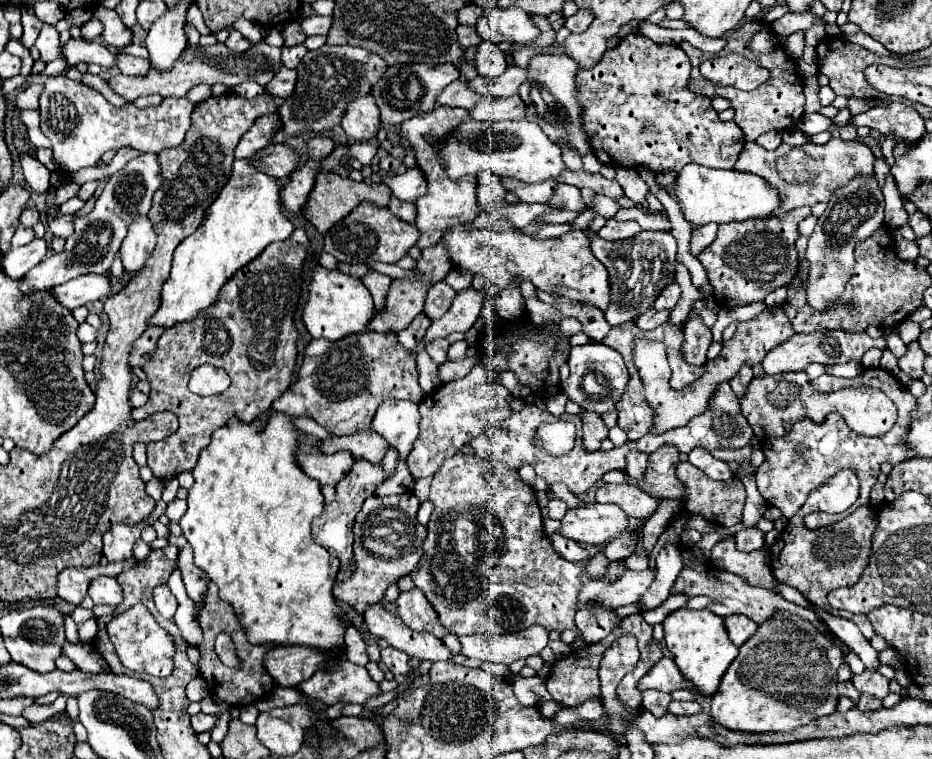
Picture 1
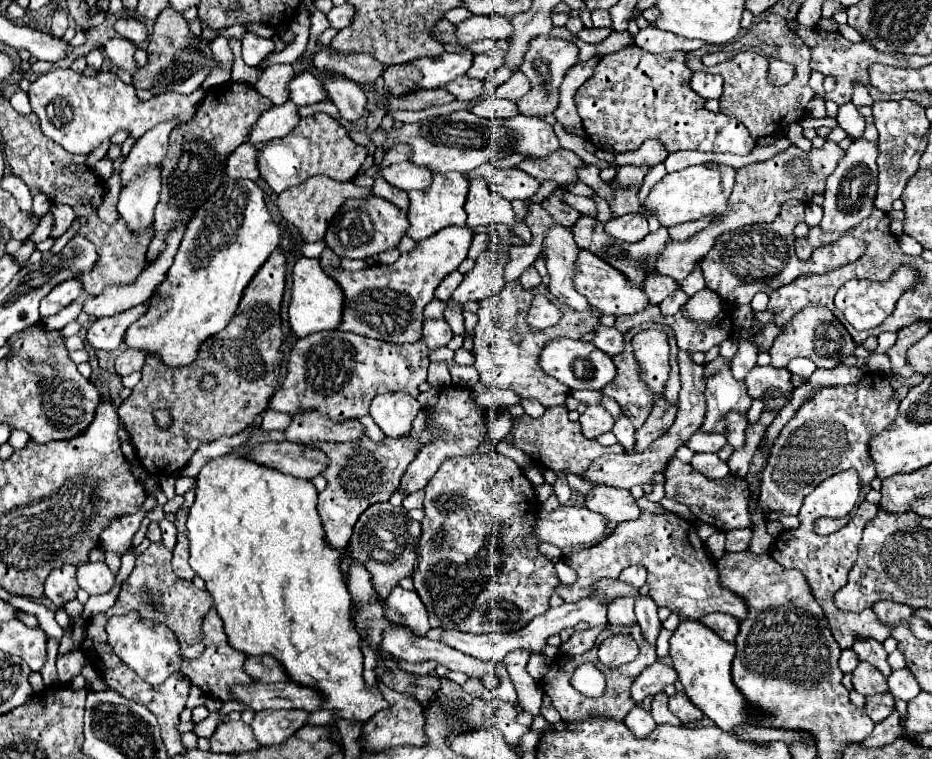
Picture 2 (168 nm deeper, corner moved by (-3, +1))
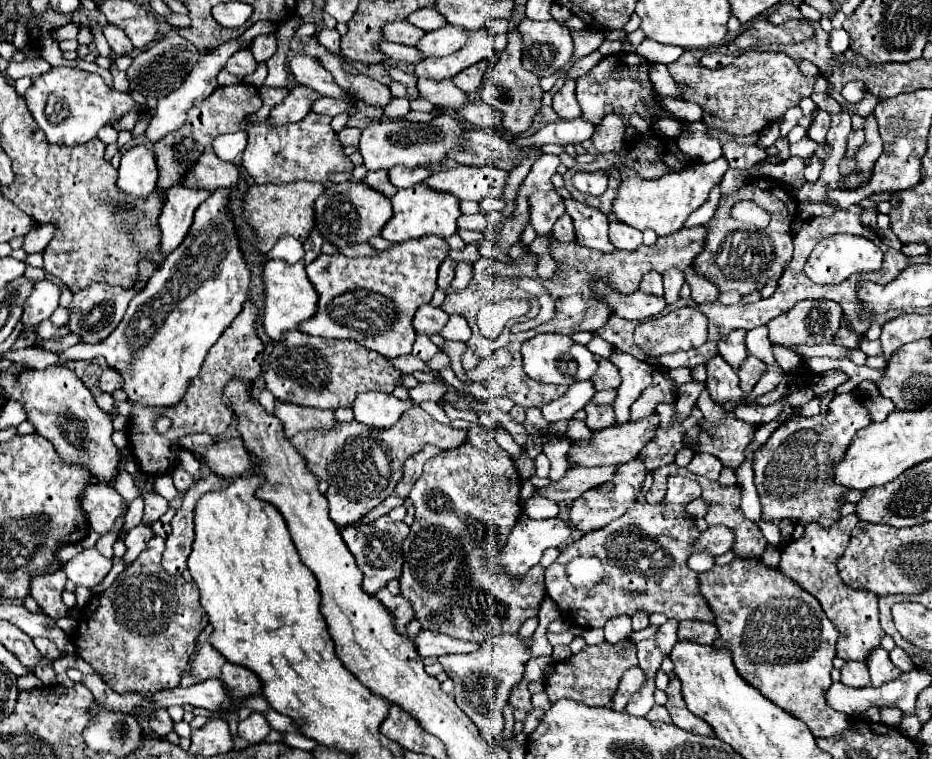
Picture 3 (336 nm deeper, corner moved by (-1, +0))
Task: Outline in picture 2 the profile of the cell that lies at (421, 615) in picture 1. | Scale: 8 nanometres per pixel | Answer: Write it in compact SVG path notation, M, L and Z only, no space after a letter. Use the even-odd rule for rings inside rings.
M395 587L391 589L385 603L389 605L389 617L393 617L395 621L403 621L403 625L413 629L413 633L417 633L419 637L431 629L425 605L421 603L415 591L405 591L401 587Z

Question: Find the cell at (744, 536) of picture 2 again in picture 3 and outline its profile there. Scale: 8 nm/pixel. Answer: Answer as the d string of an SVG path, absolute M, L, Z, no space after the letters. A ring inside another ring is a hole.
M709 526L695 542L695 550L709 550L713 556L721 556L735 544L735 534L727 526Z

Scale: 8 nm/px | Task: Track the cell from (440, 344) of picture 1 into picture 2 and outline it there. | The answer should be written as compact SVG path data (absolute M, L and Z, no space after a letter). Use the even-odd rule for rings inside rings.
M425 319L423 321L423 341L429 349L445 347L453 337L451 327L445 319Z

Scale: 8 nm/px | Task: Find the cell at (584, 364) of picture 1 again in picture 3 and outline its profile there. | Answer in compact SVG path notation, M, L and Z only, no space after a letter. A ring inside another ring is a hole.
M539 334L523 344L521 354L523 354L523 370L527 372L527 376L543 384L571 386L577 380L591 380L591 374L595 374L599 366L595 356L583 344L577 344L571 340L571 336L563 334Z

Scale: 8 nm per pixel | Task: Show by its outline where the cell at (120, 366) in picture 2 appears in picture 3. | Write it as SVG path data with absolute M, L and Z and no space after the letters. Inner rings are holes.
M107 366L103 370L103 374L101 374L99 386L101 386L101 390L105 390L105 392L111 394L115 388L121 388L123 386L123 376L119 376L117 370L109 370L109 366Z

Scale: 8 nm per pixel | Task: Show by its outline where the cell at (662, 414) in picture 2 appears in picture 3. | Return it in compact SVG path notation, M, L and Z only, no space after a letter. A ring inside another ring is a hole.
M651 414L643 420L629 420L625 424L615 424L615 426L609 426L605 430L599 430L599 432L593 432L591 440L589 442L575 442L571 444L569 452L567 452L567 458L571 458L571 462L577 462L579 466L605 466L605 464L623 464L623 462L631 462L639 456L639 452L643 450L643 446L653 440L655 432L657 432L657 426L659 426L659 416L657 414Z

